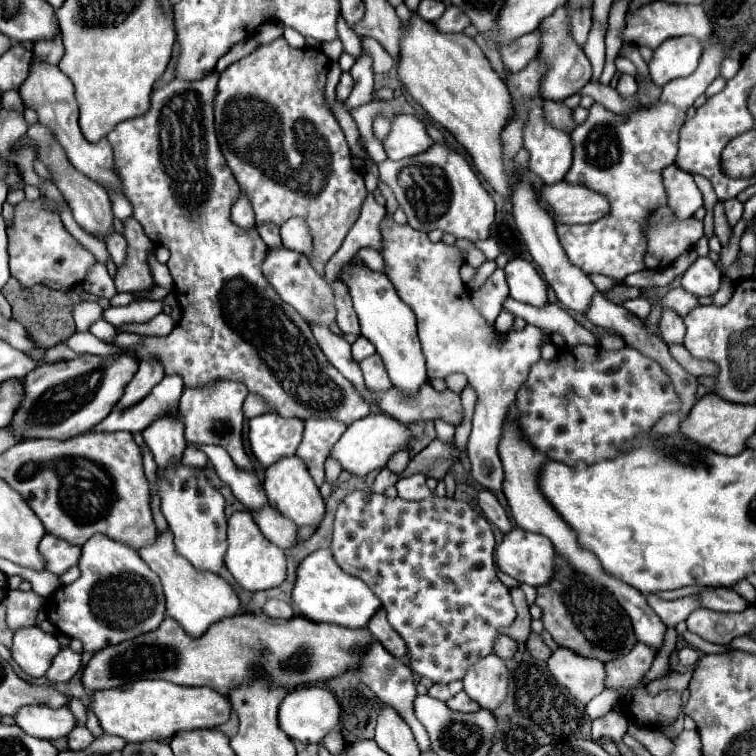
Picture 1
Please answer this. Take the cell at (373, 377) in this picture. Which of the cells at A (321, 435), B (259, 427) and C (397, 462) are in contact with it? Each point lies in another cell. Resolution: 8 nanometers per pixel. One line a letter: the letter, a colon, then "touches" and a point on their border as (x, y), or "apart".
A: apart
B: apart
C: apart

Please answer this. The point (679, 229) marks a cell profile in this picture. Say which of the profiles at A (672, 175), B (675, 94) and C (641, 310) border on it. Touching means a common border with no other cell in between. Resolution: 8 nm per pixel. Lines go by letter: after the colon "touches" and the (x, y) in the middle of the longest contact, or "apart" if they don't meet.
A: touches (676, 216)
B: touches (646, 234)
C: apart

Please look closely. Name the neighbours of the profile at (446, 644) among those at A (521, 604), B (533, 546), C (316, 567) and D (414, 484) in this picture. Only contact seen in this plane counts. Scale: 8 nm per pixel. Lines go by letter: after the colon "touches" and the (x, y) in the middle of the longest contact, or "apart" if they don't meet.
A: touches (515, 612)
B: touches (493, 558)
C: touches (357, 576)
D: touches (414, 500)

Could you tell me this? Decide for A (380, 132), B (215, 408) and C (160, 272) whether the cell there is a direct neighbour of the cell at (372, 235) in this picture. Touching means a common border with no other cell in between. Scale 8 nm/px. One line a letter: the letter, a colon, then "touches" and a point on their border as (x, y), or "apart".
A: apart
B: apart
C: apart

